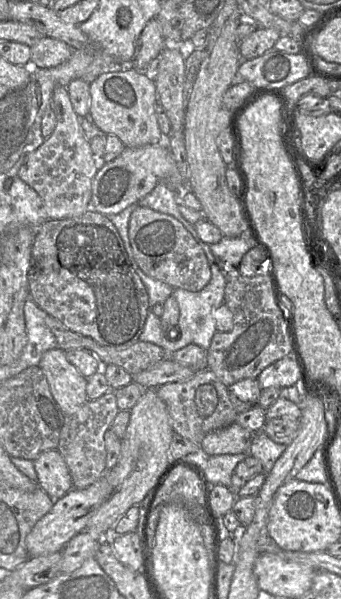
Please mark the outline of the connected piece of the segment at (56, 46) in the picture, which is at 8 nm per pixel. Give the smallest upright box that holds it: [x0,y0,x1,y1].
[30,37,74,68]

